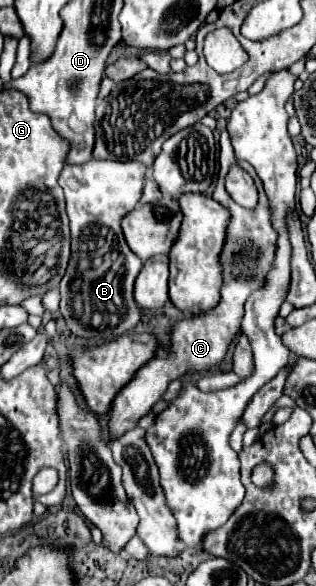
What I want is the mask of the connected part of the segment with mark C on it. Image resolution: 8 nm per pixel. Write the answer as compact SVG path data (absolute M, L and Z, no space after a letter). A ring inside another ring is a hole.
M221 132L219 146L221 146L221 150L219 150L221 172L219 172L219 182L215 186L213 198L217 202L221 202L225 208L231 208L231 224L227 230L227 244L225 244L223 256L221 256L221 266L223 266L221 302L217 304L217 308L205 312L203 316L197 316L191 320L181 320L179 324L175 324L173 338L171 338L173 340L171 354L169 356L155 356L151 362L147 362L135 374L135 380L131 380L123 388L123 392L117 394L117 398L113 400L113 406L111 406L111 420L109 420L109 432L113 434L113 438L121 436L127 430L133 430L137 420L141 416L145 416L155 402L161 400L161 396L167 390L171 380L177 380L177 378L181 378L193 370L213 370L221 364L223 356L229 350L233 336L241 330L239 326L241 326L241 318L243 318L245 300L249 298L249 294L253 290L257 290L263 284L265 274L269 272L269 268L273 264L275 248L277 248L277 234L271 226L271 212L269 212L267 196L263 192L263 184L261 184L255 168L251 168L251 164L235 158L227 132ZM233 164L241 166L245 172L251 174L251 178L255 178L255 186L259 190L259 202L253 210L239 206L237 202L233 202L229 198L229 194L225 194L225 176L229 172L229 166L233 166Z

